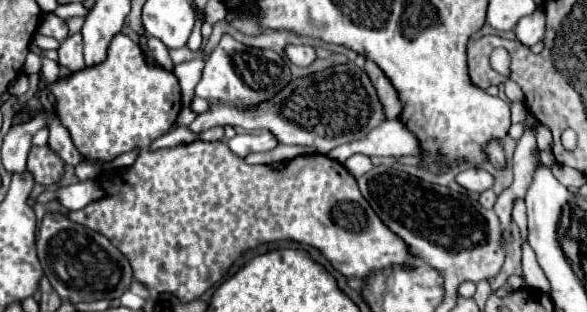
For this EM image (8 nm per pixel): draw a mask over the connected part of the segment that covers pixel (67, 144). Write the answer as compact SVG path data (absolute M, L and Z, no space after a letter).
M53 114L49 132L51 132L51 134L49 134L49 146L63 158L65 164L77 166L77 164L83 160L83 156L77 152L73 140L71 140L71 136L69 136L69 130L61 124L61 120L59 120L57 114Z

